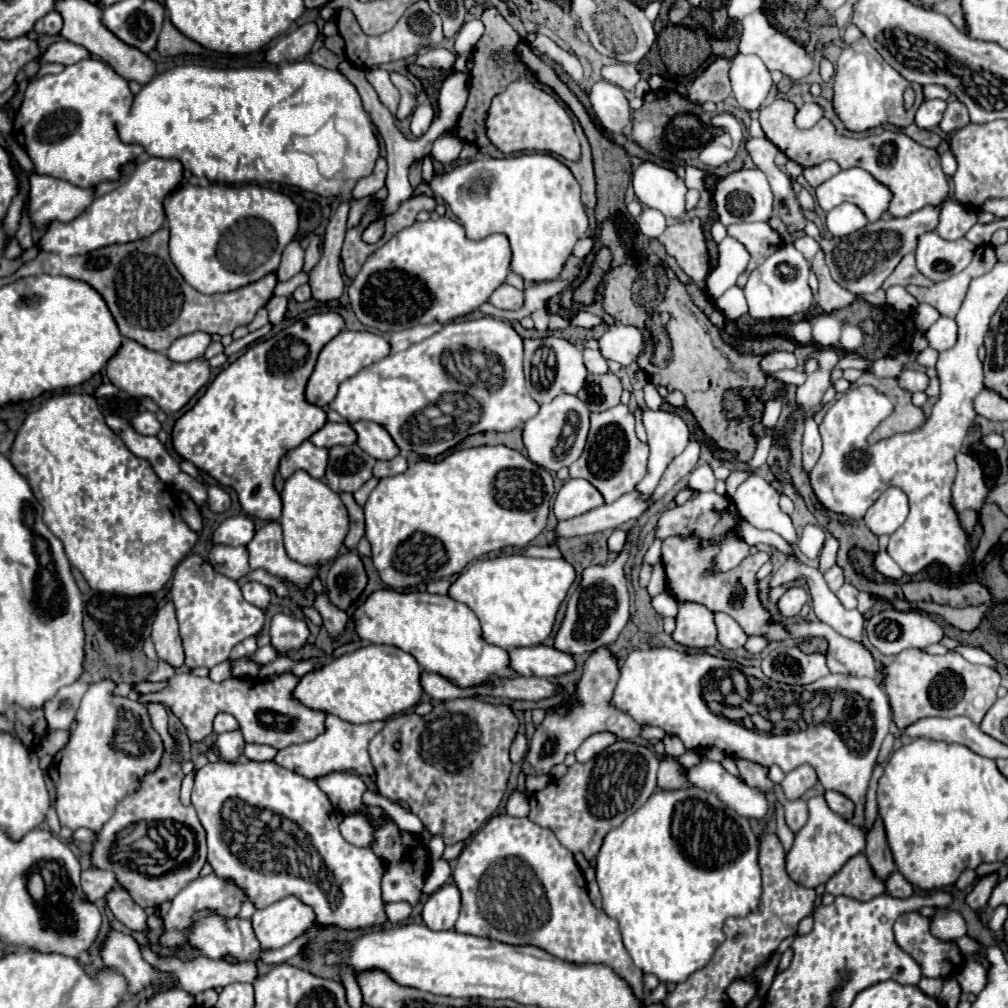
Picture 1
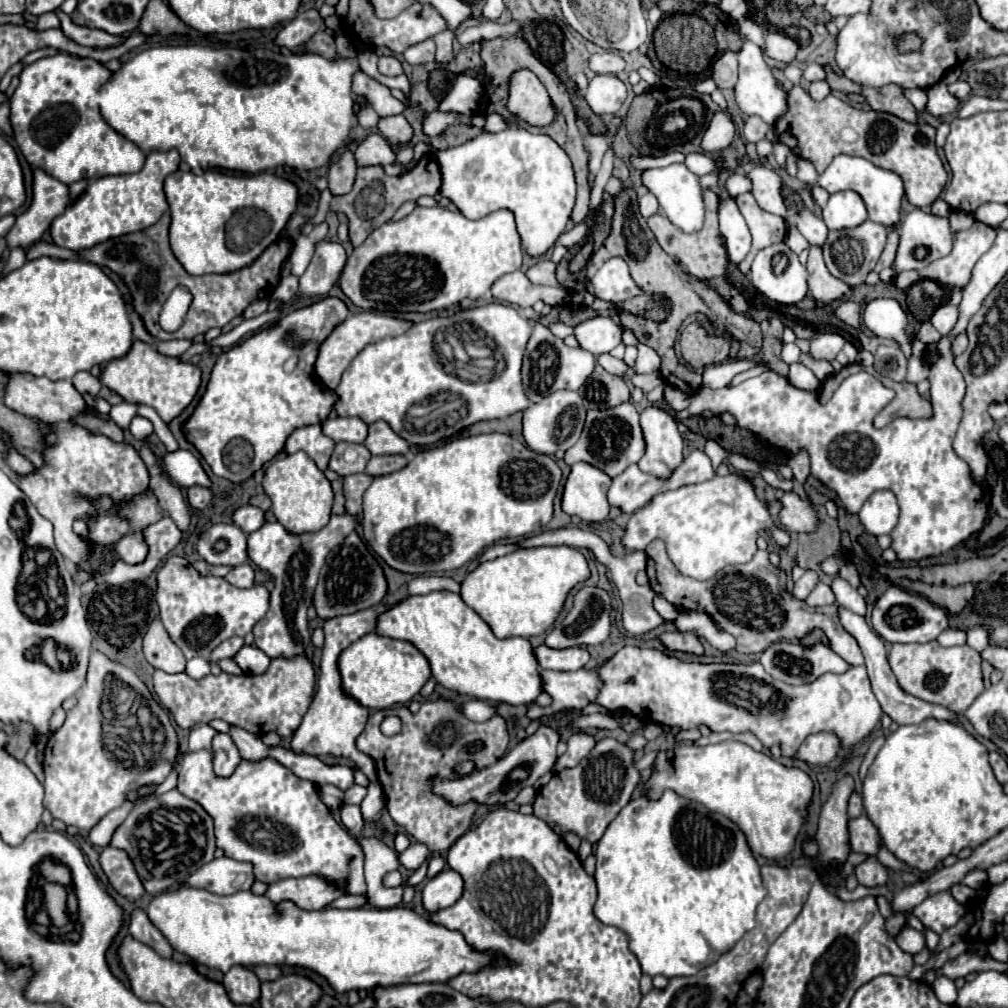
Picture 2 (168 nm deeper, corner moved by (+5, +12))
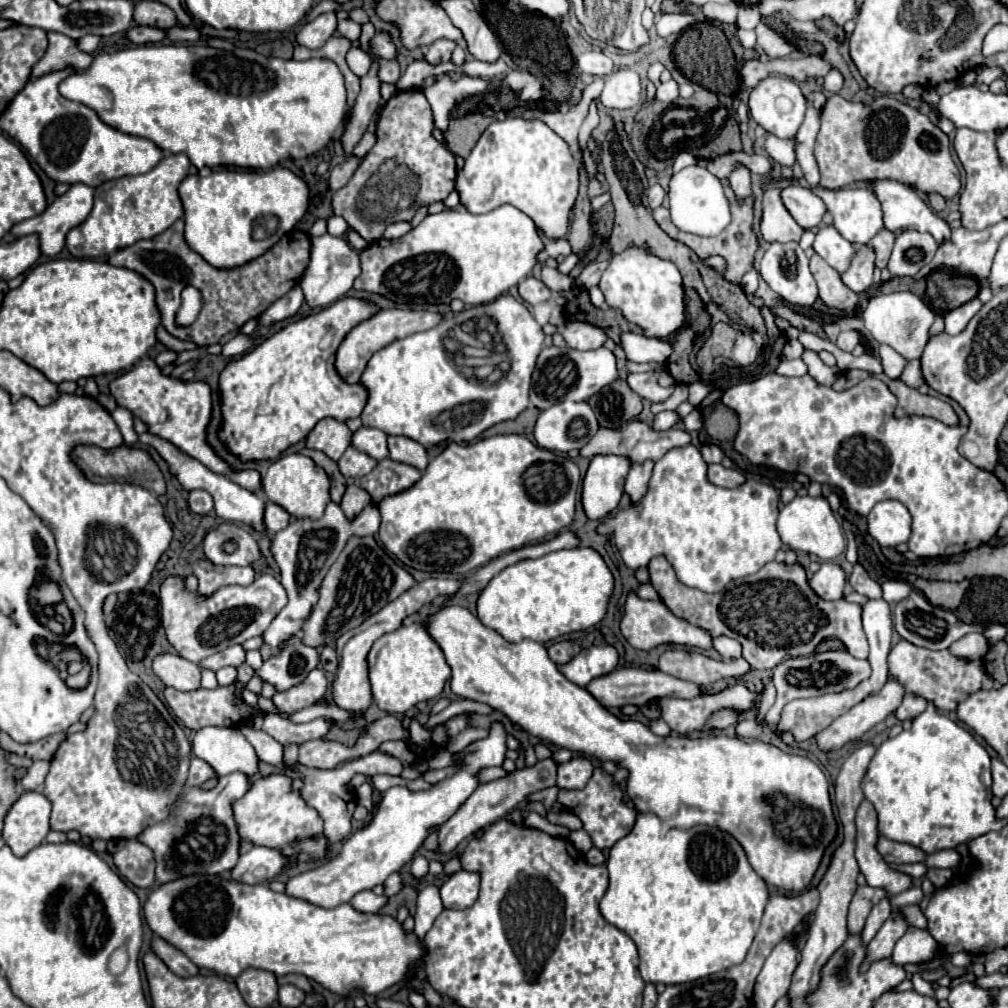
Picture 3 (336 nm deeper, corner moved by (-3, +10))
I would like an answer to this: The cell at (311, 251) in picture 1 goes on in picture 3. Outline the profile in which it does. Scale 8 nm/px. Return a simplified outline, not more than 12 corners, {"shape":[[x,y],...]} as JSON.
{"shape":[[347,155],[345,163],[331,169],[329,187],[337,191],[351,179],[361,163]]}

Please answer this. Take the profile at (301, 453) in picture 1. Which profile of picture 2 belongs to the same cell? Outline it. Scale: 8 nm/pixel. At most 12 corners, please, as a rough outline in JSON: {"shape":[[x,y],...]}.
{"shape":[[321,425],[295,429],[285,453],[305,451],[325,471],[335,441]]}

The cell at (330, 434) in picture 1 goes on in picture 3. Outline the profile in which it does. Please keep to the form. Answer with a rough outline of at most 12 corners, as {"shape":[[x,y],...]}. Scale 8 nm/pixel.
{"shape":[[361,427],[353,447],[381,461],[389,457],[387,435]]}

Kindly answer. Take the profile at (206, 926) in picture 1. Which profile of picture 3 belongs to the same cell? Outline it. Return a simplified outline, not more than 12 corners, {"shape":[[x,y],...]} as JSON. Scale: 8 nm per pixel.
{"shape":[[219,875],[157,885],[197,967],[377,995],[425,955],[389,915]]}

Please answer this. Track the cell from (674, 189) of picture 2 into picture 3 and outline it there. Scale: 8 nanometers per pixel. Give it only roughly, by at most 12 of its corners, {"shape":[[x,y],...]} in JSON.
{"shape":[[705,167],[671,177],[671,221],[701,237],[731,223],[721,181]]}

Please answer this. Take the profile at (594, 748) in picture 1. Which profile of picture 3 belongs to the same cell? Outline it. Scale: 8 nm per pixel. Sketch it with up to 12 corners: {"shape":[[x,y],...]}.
{"shape":[[589,759],[559,765],[559,789],[583,789],[593,775]]}

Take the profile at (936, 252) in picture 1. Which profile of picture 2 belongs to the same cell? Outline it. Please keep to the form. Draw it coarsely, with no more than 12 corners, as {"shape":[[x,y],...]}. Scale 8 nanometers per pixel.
{"shape":[[921,209],[901,219],[893,269],[923,269],[949,255],[949,221]]}

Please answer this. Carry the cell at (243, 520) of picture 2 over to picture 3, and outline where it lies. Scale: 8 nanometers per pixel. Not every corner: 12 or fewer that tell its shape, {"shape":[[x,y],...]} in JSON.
{"shape":[[267,501],[265,525],[275,535],[291,521],[283,507]]}

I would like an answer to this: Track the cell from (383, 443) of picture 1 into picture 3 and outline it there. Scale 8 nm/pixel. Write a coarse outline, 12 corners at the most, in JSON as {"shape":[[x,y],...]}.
{"shape":[[389,437],[393,461],[421,473],[429,465],[423,445],[407,437]]}

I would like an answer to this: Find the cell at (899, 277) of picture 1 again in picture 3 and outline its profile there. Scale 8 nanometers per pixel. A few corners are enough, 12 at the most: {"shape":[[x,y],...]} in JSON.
{"shape":[[883,229],[871,243],[875,265],[883,269],[891,255],[895,235]]}

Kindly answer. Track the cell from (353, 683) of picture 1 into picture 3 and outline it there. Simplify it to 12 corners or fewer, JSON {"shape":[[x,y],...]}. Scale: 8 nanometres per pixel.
{"shape":[[427,623],[369,653],[373,701],[405,713],[451,677]]}

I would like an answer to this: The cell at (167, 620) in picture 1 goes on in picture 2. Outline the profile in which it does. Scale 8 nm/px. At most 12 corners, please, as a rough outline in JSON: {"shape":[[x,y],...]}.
{"shape":[[161,617],[143,639],[145,659],[167,673],[185,671],[185,655]]}

